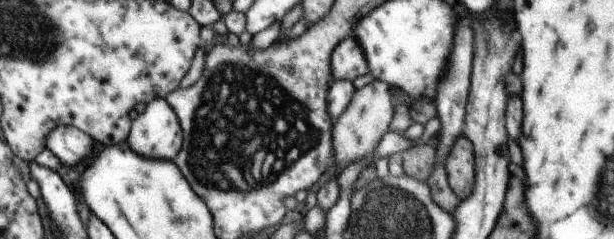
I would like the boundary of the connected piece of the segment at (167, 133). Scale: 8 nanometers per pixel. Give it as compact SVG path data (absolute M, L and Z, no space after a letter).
M157 98L147 104L143 113L134 116L131 133L126 142L137 155L173 161L182 148L183 138L184 133L173 107L169 105L167 99Z

